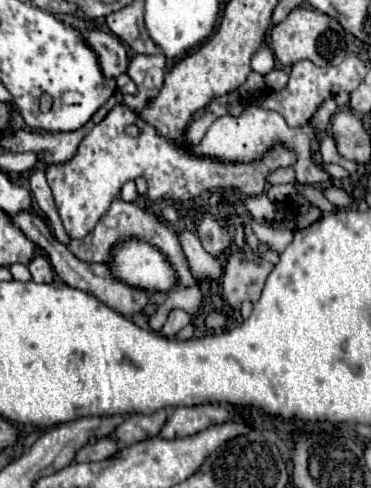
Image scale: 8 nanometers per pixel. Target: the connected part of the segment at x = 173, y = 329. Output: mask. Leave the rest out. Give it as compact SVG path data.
M174 309L168 313L168 319L166 319L166 325L164 325L164 335L166 337L174 337L182 327L186 327L188 323L192 321L192 317L182 311L182 309Z

